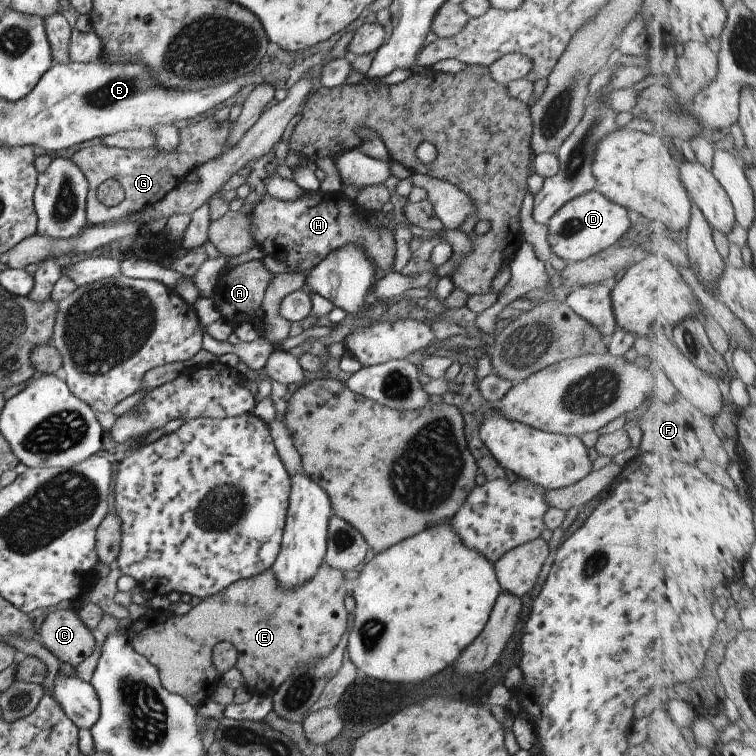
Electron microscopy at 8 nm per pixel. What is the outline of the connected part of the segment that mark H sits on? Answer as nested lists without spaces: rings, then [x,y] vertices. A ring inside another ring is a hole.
[[[314,190],[306,191],[301,198],[293,200],[293,202],[283,202],[283,200],[275,200],[268,193],[263,195],[260,200],[251,204],[251,210],[247,214],[249,218],[249,238],[252,245],[259,248],[265,253],[283,262],[288,270],[286,272],[307,272],[313,270],[331,250],[341,248],[343,244],[357,244],[359,248],[363,248],[365,256],[371,260],[373,264],[373,276],[377,270],[386,270],[393,264],[395,258],[395,240],[391,234],[390,221],[385,216],[380,216],[376,212],[377,205],[358,204],[355,200],[351,200],[342,195],[342,192],[321,192]],[[363,210],[375,213],[379,220],[370,222],[367,216],[363,214]]]

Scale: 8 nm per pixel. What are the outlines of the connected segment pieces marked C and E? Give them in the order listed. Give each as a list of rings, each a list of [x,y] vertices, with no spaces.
[[[67,605],[45,614],[38,634],[39,642],[58,661],[71,666],[83,662],[97,648],[91,631]]]
[[[321,563],[317,572],[307,582],[291,590],[281,590],[277,578],[269,569],[253,578],[233,581],[232,585],[221,592],[202,598],[187,614],[179,616],[150,610],[126,630],[126,635],[131,648],[139,656],[144,656],[149,664],[156,666],[161,686],[167,692],[181,696],[194,709],[197,704],[209,699],[218,686],[219,674],[211,662],[213,646],[217,642],[229,642],[236,649],[234,666],[243,677],[244,688],[250,694],[268,695],[275,692],[297,664],[309,664],[313,660],[325,658],[337,646],[341,636],[345,636],[349,626],[349,614],[343,607],[343,599],[349,590],[350,586],[343,578],[343,571],[335,570],[325,563]]]

